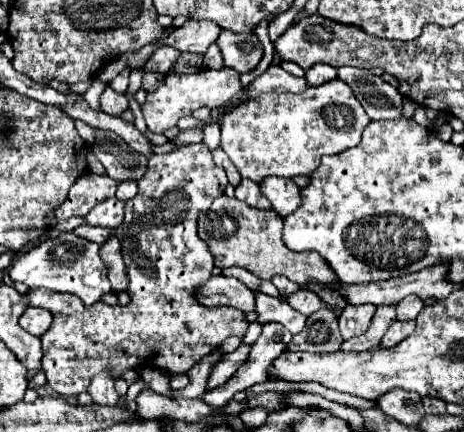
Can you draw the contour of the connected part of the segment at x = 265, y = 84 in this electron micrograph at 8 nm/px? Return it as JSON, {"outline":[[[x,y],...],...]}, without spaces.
{"outline":[[[271,63],[267,71],[263,71],[255,81],[251,81],[247,87],[241,89],[243,93],[243,99],[249,101],[261,93],[283,93],[283,91],[291,91],[291,93],[297,93],[297,91],[303,91],[307,87],[307,81],[303,77],[295,77],[295,75],[289,75],[287,71],[281,69],[281,65],[275,65]]]}

